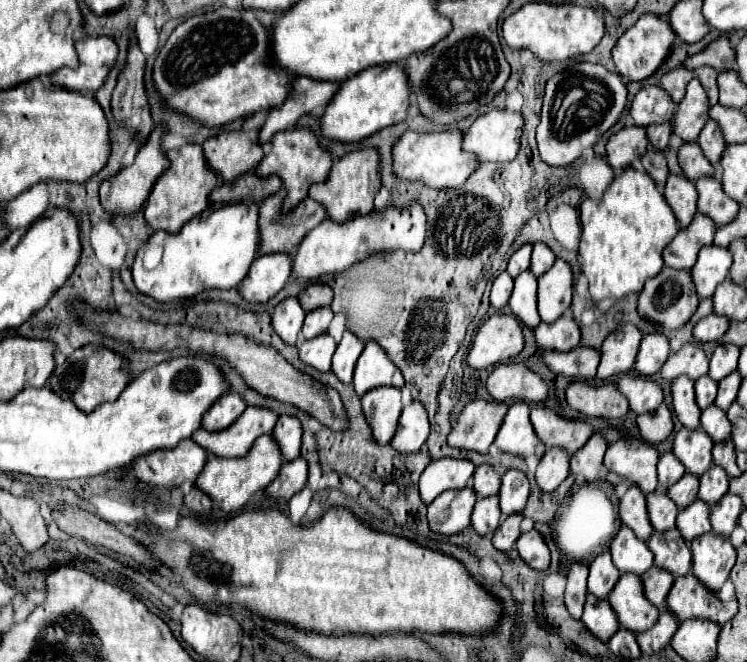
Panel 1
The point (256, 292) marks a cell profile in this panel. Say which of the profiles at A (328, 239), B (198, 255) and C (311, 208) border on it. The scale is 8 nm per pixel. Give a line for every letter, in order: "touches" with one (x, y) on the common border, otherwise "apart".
A: touches (293, 264)
B: touches (248, 271)
C: touches (276, 252)

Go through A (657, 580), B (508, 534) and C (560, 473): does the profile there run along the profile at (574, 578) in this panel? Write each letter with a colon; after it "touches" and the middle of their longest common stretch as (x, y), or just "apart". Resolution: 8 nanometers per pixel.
A: apart
B: apart
C: apart

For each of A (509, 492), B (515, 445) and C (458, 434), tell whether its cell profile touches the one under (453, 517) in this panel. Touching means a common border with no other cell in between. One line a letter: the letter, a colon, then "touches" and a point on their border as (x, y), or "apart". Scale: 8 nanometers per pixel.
A: apart
B: apart
C: apart

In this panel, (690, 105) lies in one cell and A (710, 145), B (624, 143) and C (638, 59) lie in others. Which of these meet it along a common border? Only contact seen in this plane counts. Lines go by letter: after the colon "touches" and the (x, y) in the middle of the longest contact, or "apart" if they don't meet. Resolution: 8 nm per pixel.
A: touches (702, 130)
B: apart
C: apart

